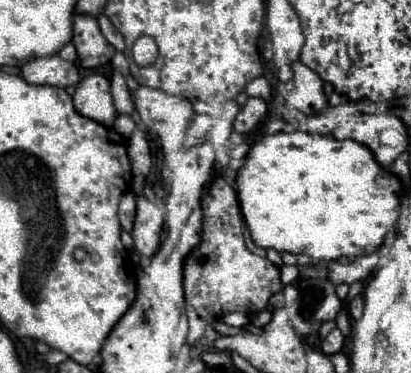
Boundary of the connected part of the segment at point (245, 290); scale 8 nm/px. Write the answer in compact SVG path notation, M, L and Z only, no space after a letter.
M218 178L202 198L202 236L184 258L184 294L202 318L224 318L230 312L254 316L266 308L268 296L282 288L280 270L268 258L252 254L244 244L236 192Z

